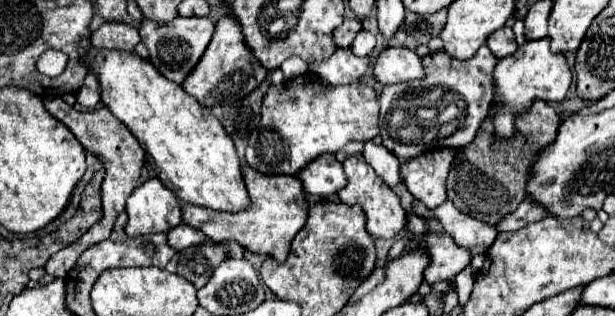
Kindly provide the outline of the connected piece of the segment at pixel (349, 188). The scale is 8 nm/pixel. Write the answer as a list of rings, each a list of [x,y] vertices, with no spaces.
[[[361,153],[349,155],[343,161],[345,167],[345,175],[347,175],[347,185],[337,193],[339,199],[347,205],[355,205],[359,203],[365,211],[367,217],[367,231],[371,231],[373,237],[383,237],[383,239],[391,239],[395,237],[407,223],[407,213],[399,203],[399,197],[393,193],[393,189],[387,187],[387,183],[383,183],[383,179],[379,179],[379,175],[375,175],[373,167],[369,163],[365,163]]]

